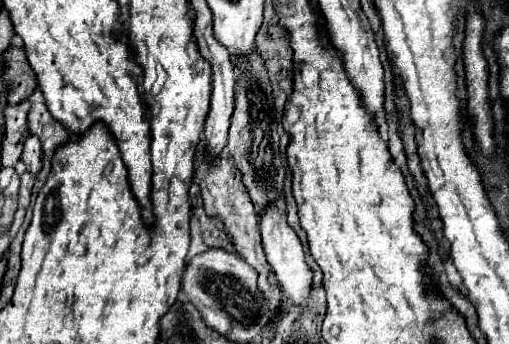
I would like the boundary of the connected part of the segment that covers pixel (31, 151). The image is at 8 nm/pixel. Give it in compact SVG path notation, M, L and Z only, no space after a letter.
M29 135L29 137L25 139L21 161L25 163L25 167L27 167L29 173L35 175L35 173L41 171L41 143L39 143L39 137Z

